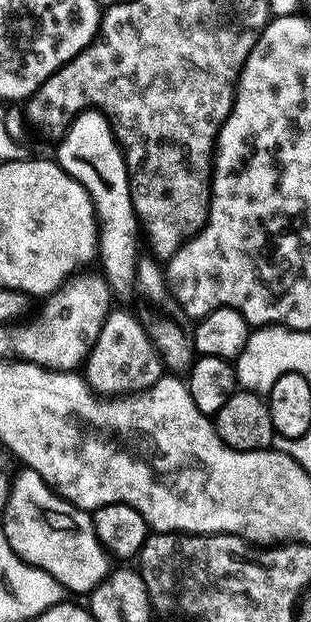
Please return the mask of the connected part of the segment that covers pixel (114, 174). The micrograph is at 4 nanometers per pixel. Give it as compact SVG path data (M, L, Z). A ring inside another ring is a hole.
M88 110L80 112L72 120L58 144L57 162L88 191L95 207L95 218L99 221L97 260L98 263L103 263L101 276L116 297L132 295L135 286L135 266L141 255L135 238L140 237L141 225L129 190L123 150L115 138L115 131L111 129L111 123L102 112Z

